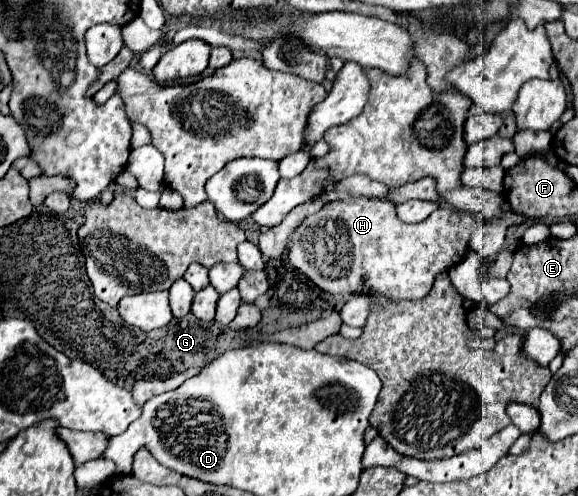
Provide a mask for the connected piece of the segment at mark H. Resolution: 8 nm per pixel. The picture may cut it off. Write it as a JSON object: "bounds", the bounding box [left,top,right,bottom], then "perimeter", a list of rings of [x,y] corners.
{"bounds":[289,196,481,300],"perimeter":[[[359,196],[349,202],[329,202],[317,214],[305,218],[289,240],[289,260],[321,290],[333,296],[353,298],[357,294],[379,294],[389,300],[417,300],[429,294],[437,274],[449,272],[453,266],[461,264],[469,252],[479,254],[481,247],[470,243],[471,226],[473,216],[451,206],[437,208],[419,224],[405,224],[399,220],[393,202],[385,198]]]}

